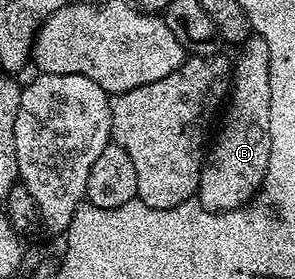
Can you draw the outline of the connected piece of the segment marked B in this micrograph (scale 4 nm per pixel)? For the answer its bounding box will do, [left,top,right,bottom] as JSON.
[196,36,272,214]

